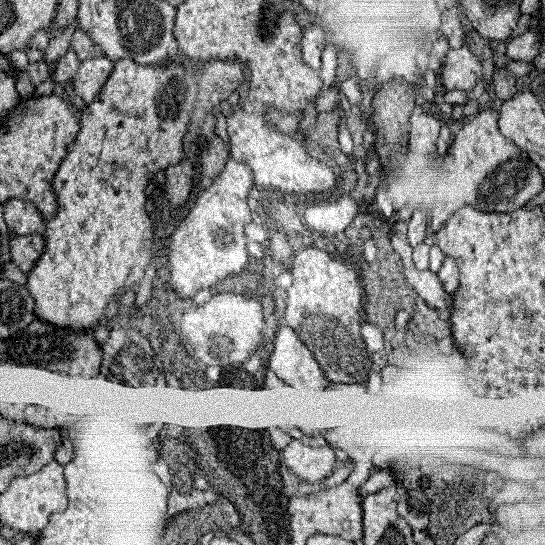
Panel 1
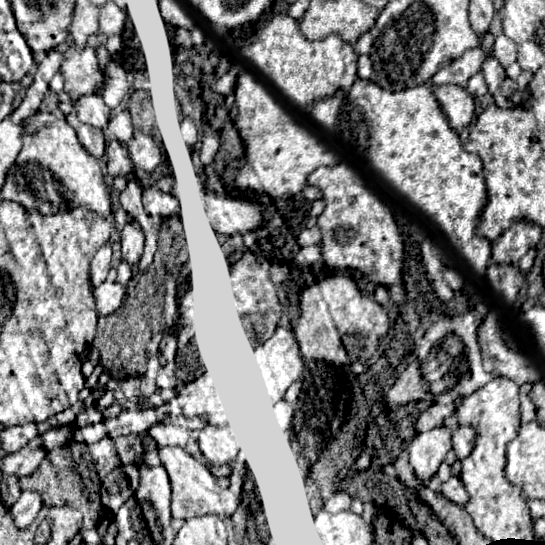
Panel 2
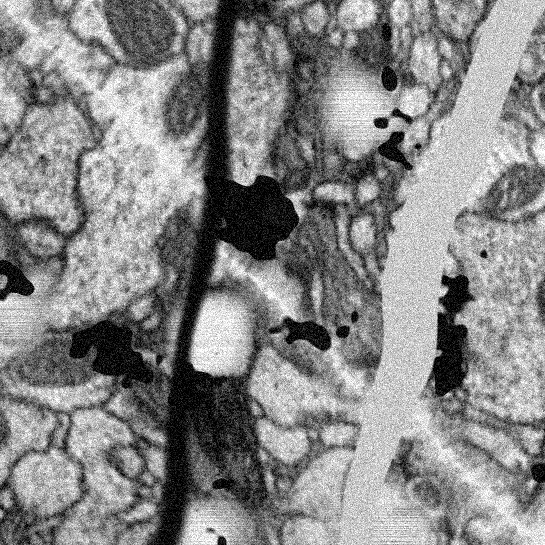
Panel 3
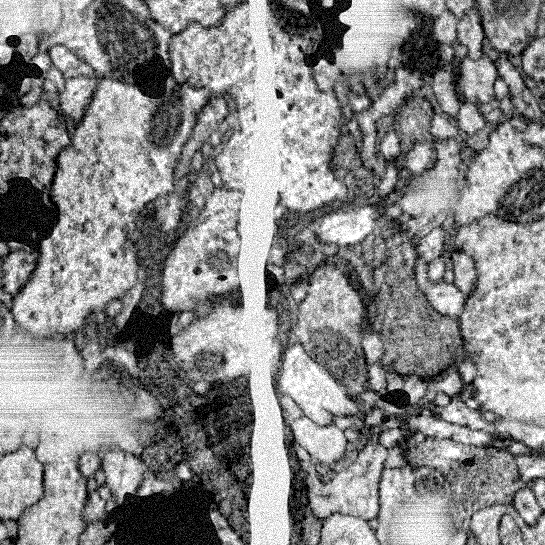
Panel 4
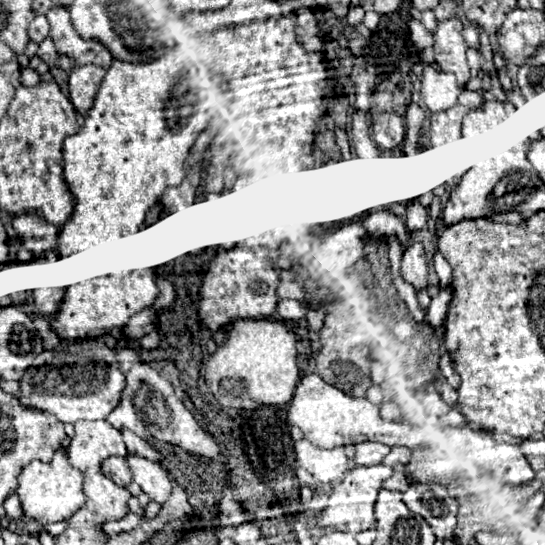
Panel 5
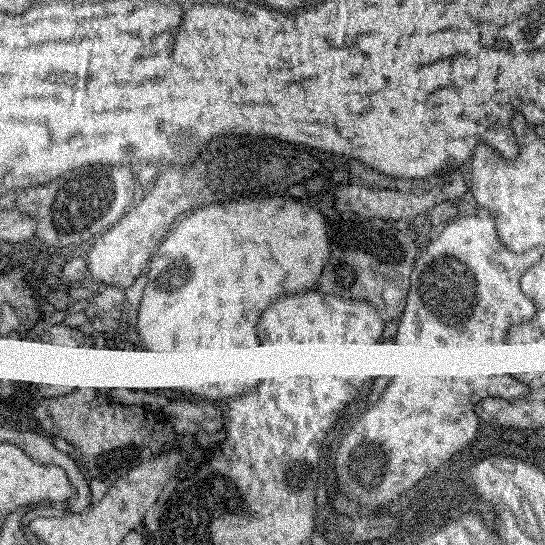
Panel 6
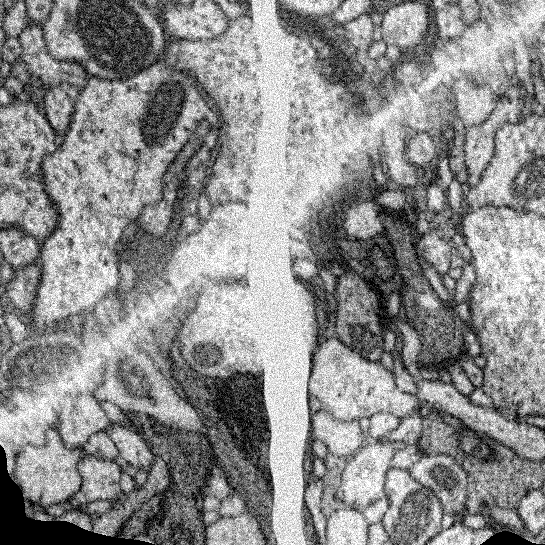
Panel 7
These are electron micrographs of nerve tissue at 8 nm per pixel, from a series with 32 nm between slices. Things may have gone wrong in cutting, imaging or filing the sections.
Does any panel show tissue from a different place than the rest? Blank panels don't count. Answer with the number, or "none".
6

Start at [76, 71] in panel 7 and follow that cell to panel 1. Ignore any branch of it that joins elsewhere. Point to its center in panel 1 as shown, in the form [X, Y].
[82, 44]

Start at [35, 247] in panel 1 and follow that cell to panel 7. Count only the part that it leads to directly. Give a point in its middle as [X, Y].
[23, 292]

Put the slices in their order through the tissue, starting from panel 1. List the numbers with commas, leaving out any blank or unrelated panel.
1, 4, 2, 3, 5, 7

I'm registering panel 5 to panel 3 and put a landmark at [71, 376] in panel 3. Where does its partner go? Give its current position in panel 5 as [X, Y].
[78, 389]

